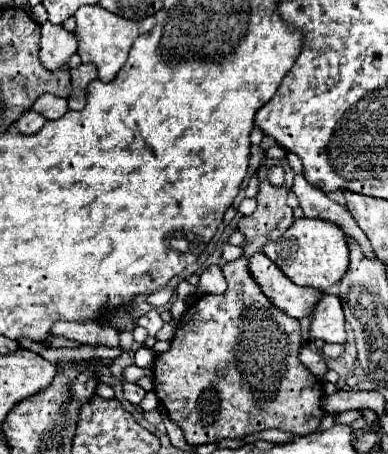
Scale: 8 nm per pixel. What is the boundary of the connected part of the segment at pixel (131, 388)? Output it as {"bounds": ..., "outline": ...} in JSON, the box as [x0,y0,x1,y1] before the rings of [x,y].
{"bounds":[124,381,146,405],"outline":[[[124,381],[124,397],[126,397],[126,401],[130,401],[132,405],[138,405],[144,395],[146,395],[146,391],[142,387],[138,387],[136,383]]]}

